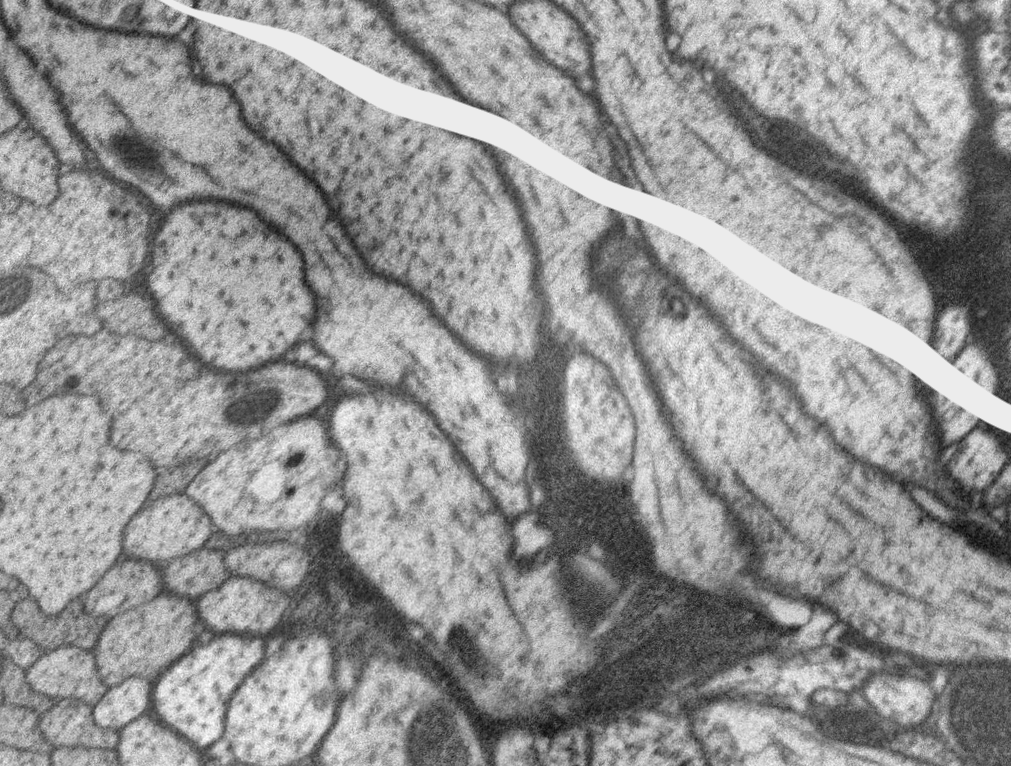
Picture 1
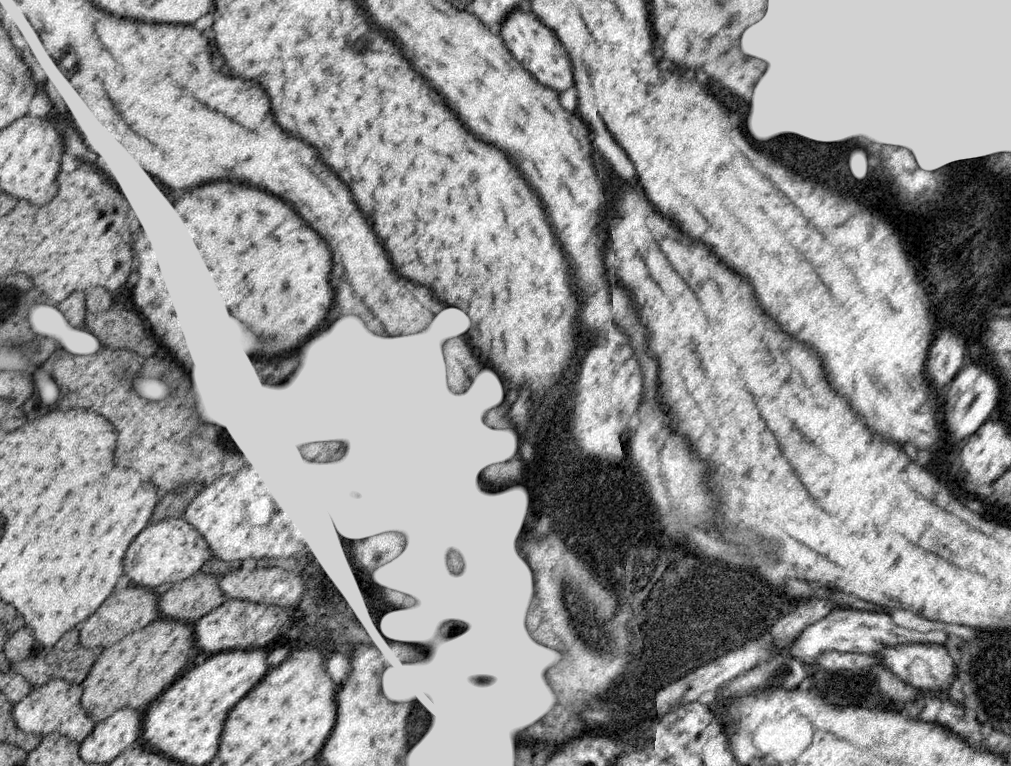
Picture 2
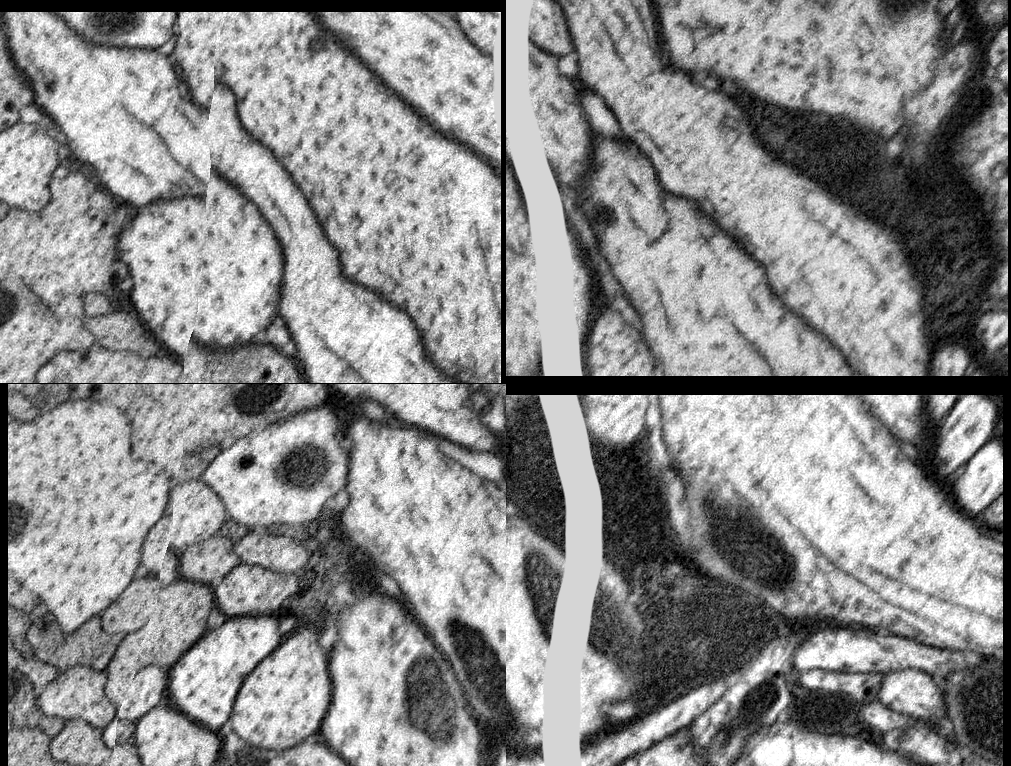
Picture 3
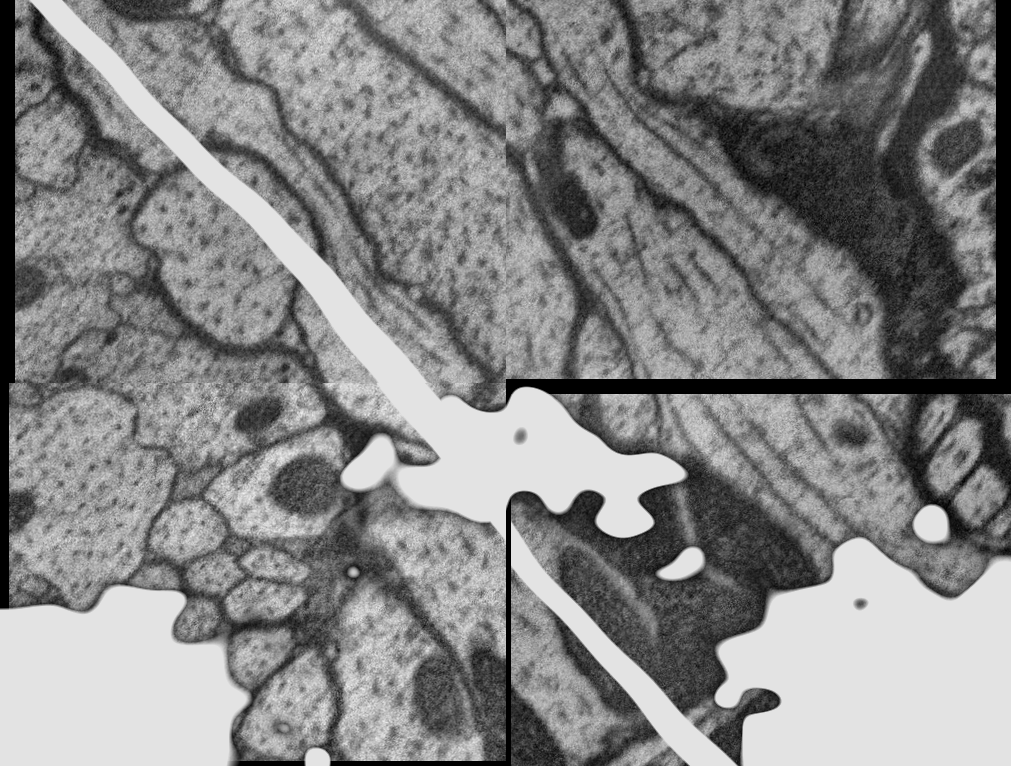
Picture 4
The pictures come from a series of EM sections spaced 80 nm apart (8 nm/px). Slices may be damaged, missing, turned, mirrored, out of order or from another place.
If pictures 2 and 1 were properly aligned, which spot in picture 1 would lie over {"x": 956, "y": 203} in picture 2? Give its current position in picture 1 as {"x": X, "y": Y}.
{"x": 949, "y": 206}

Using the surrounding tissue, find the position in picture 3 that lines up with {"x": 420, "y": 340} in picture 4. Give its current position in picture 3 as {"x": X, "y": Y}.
{"x": 374, "y": 350}

